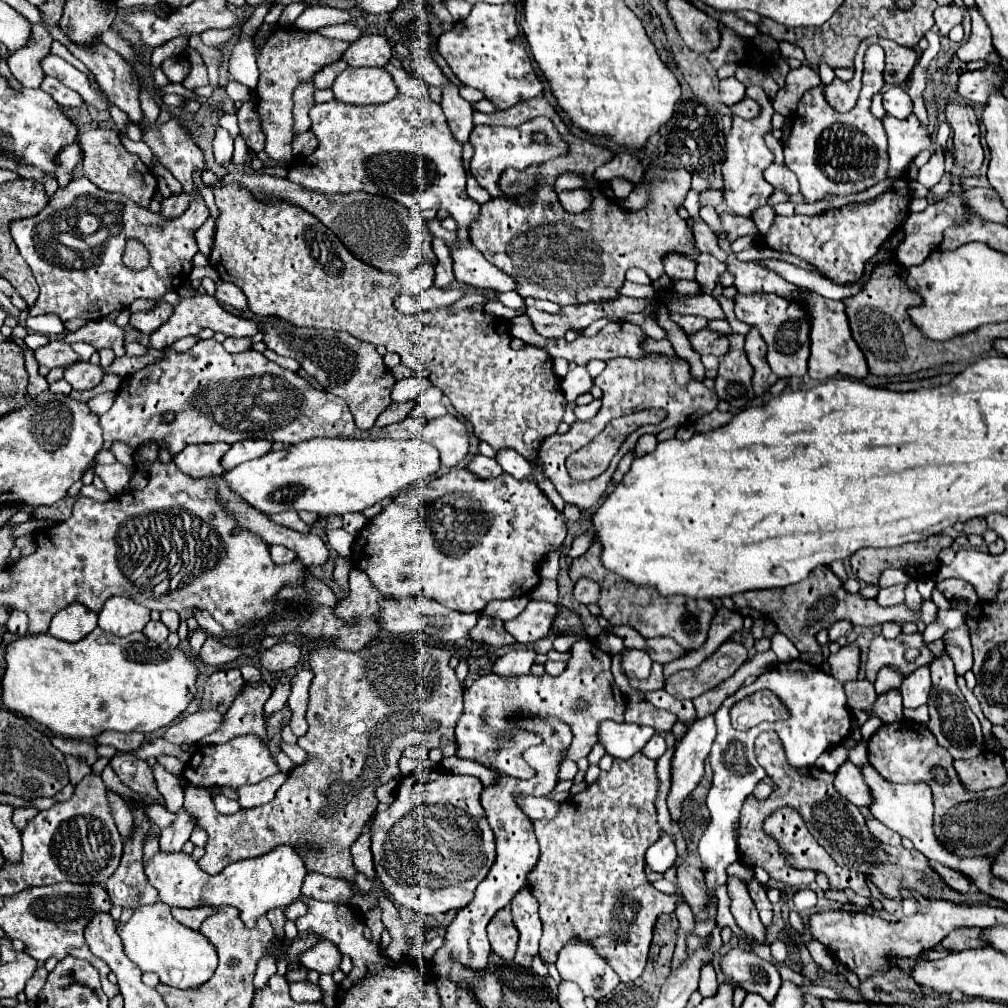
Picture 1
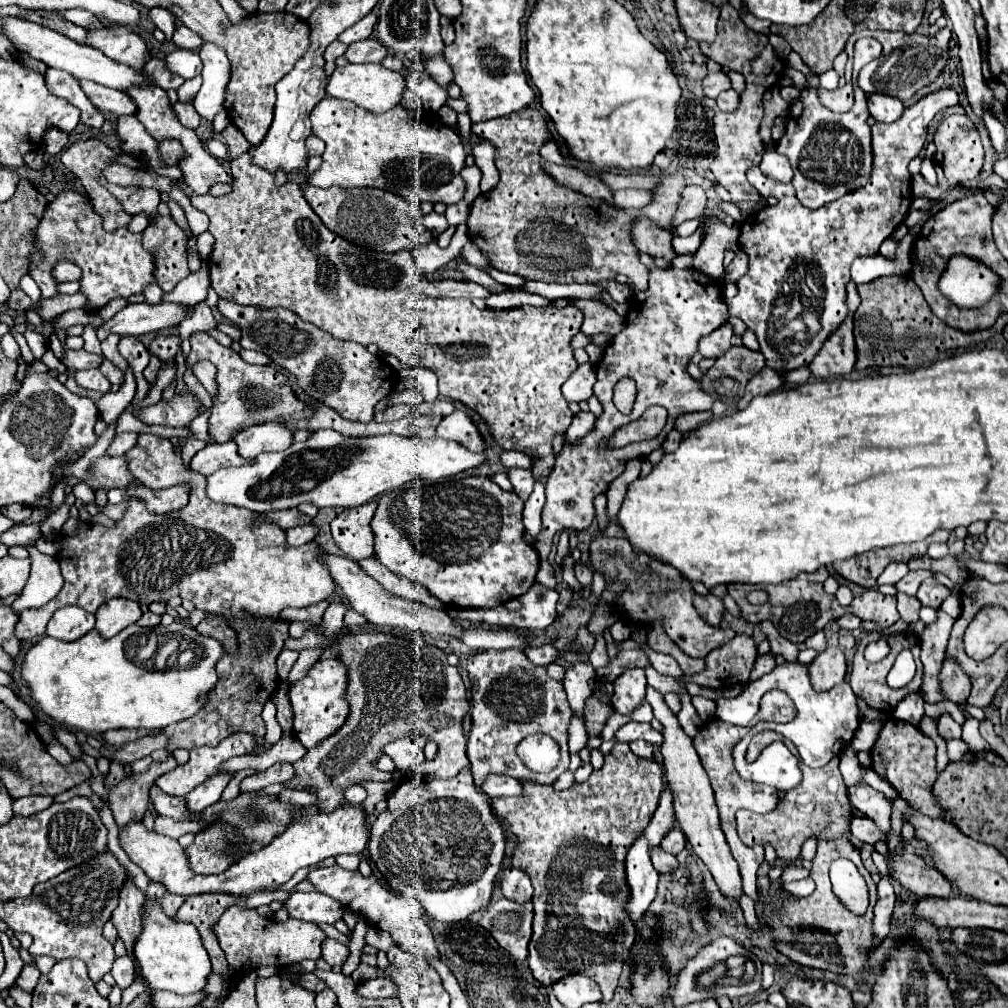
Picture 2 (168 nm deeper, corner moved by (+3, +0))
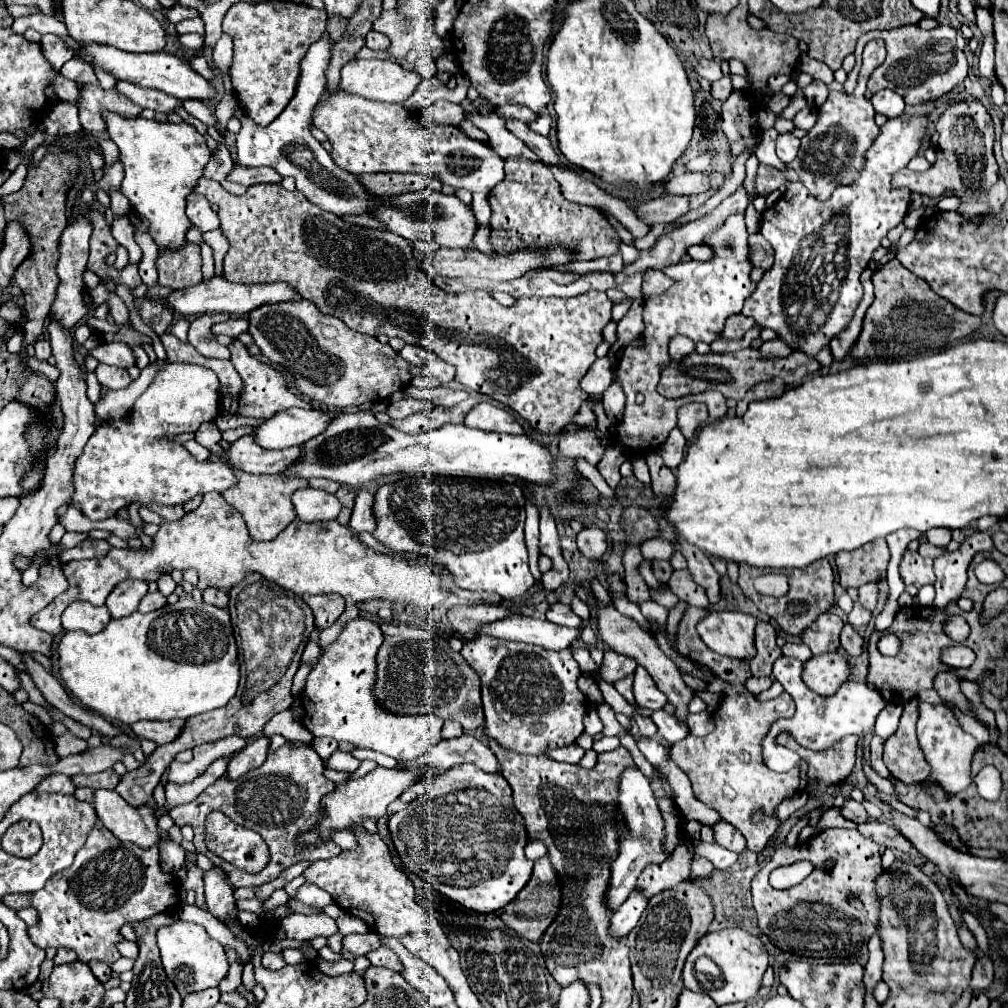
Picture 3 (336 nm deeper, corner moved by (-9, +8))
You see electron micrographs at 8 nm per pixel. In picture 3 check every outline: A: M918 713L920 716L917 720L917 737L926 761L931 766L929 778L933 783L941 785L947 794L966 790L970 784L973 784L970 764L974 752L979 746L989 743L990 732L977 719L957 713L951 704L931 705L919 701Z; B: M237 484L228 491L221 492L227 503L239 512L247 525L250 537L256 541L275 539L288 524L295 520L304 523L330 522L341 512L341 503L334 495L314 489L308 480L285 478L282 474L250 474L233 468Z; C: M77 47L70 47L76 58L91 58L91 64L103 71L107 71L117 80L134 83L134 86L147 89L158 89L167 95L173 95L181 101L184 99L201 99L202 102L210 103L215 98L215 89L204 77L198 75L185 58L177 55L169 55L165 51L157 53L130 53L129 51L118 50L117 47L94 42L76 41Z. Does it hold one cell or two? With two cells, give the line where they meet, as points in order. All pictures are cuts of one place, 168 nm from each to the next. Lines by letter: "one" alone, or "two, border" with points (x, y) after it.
A: two, border (956, 712), (955, 715), (959, 725), (979, 745)
B: two, border (308, 485), (306, 488), (296, 490), (291, 495), (291, 502), (297, 519)
C: one

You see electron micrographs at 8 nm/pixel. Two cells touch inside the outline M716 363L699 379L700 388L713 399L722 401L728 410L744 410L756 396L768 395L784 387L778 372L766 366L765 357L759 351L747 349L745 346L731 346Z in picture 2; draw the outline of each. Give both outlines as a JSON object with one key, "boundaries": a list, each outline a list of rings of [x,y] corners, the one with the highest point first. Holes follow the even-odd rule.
{"boundaries":[[[[731,346],[715,361],[713,367],[700,377],[700,388],[713,399],[725,403],[728,410],[734,410],[751,377],[767,367],[765,357],[745,346]]],[[[765,367],[762,371],[755,373],[746,385],[744,396],[737,403],[736,410],[744,410],[750,401],[756,396],[768,395],[784,387],[778,372],[770,367]]]]}

